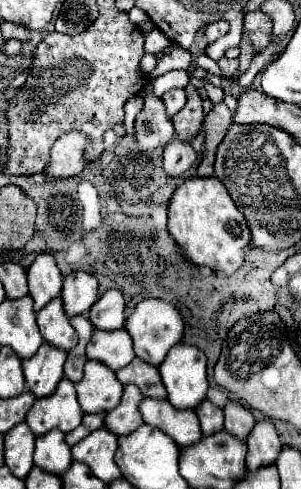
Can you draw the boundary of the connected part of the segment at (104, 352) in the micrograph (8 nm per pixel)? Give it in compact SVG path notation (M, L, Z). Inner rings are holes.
M95 330L91 342L87 344L87 358L103 362L113 372L117 372L135 358L131 336L127 334L127 330Z

